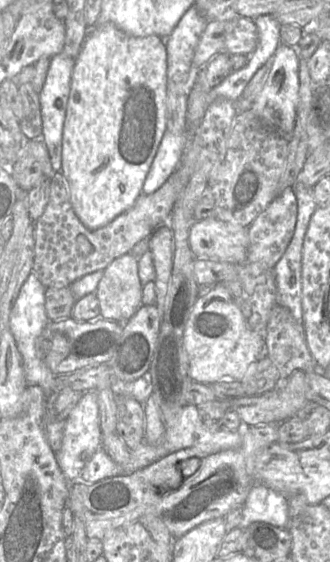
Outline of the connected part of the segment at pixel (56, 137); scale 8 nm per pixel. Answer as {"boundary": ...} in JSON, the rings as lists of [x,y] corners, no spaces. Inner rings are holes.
{"boundary":[[[61,52],[50,58],[46,79],[39,95],[42,120],[41,139],[45,143],[54,172],[62,167],[62,137],[75,60]]]}

